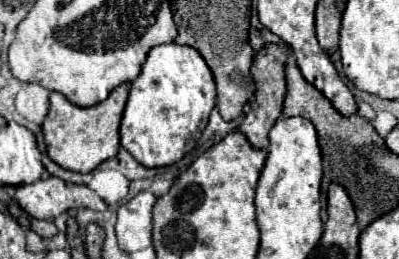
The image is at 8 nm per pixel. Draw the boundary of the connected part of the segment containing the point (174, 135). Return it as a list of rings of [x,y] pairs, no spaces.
[[[176,42],[154,46],[140,76],[130,86],[120,126],[120,144],[146,168],[170,166],[182,160],[206,128],[208,116],[216,106],[216,94],[214,74],[196,48]]]

